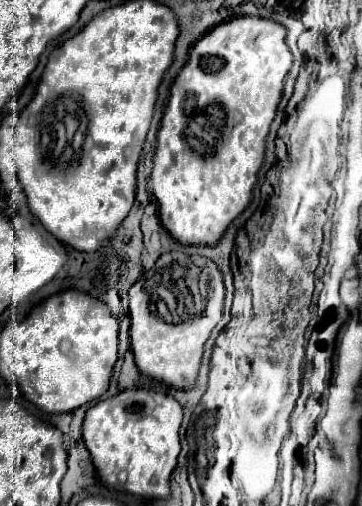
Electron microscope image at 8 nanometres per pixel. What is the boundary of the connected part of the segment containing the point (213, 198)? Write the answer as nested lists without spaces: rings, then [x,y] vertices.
[[[234,17],[196,41],[170,89],[170,101],[158,131],[152,167],[152,193],[168,233],[184,245],[216,245],[228,225],[248,207],[258,169],[264,161],[264,139],[282,97],[292,53],[284,41],[286,27],[262,17]]]

